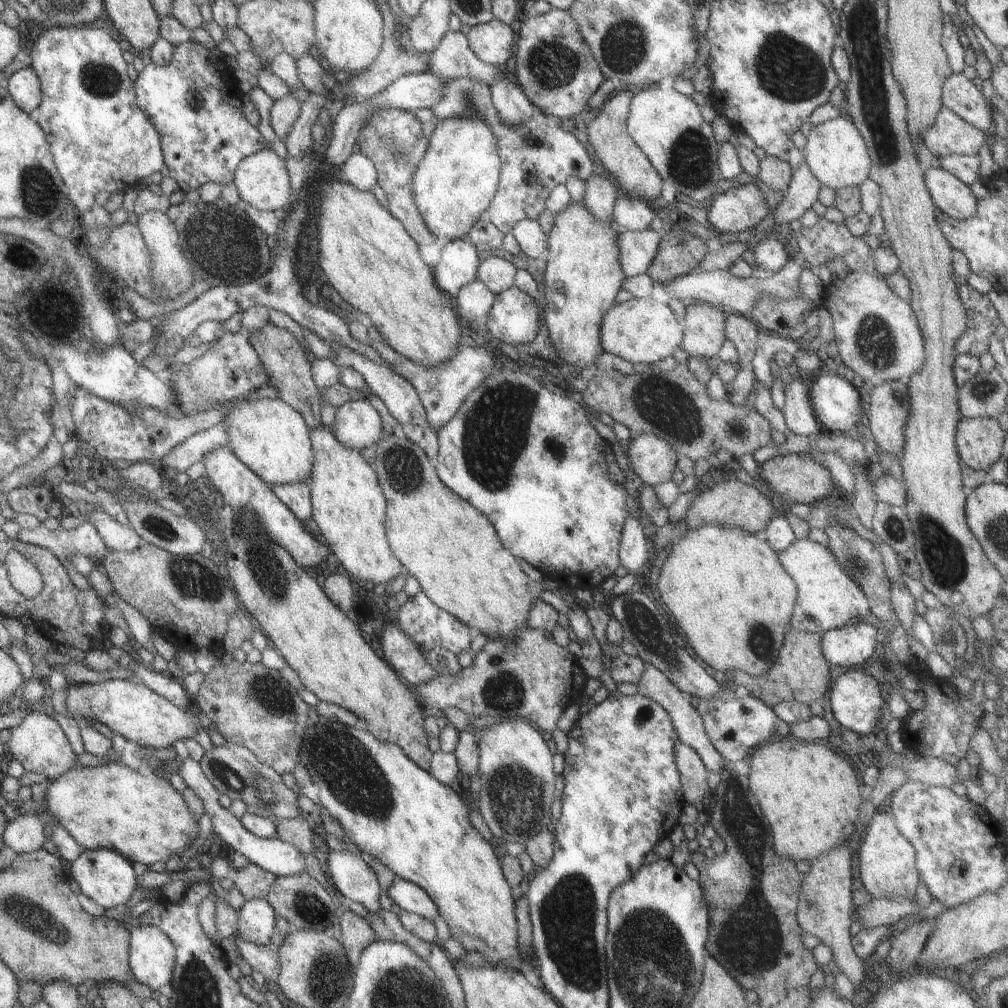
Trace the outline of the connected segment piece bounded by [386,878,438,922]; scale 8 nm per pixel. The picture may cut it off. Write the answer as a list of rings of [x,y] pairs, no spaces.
[[[396,878],[386,888],[386,894],[402,910],[418,914],[418,916],[426,920],[432,920],[432,922],[438,916],[438,907],[434,904],[432,898],[428,896],[428,893],[408,880]]]

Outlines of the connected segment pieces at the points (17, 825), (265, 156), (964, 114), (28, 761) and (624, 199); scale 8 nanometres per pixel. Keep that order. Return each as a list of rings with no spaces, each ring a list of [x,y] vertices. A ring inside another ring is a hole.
[[[36,814],[17,816],[6,825],[2,835],[4,844],[18,854],[43,848],[46,839],[44,825]]]
[[[265,147],[247,156],[240,162],[233,178],[234,186],[238,190],[241,205],[252,206],[256,210],[279,212],[284,210],[292,195],[290,176],[286,168],[286,160],[280,158],[272,149]]]
[[[952,73],[944,82],[941,104],[974,128],[986,130],[995,118],[994,109],[982,91],[963,73]]]
[[[42,711],[28,712],[18,726],[11,727],[10,738],[5,745],[26,771],[42,774],[48,779],[58,778],[70,768],[78,768],[80,764],[66,734],[60,724]]]
[[[620,193],[612,212],[614,228],[620,233],[648,229],[652,220],[656,218],[656,213],[652,203]]]

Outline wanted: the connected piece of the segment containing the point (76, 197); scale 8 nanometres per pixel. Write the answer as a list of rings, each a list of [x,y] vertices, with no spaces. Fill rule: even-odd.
[[[102,25],[54,26],[39,36],[29,53],[32,61],[29,66],[40,76],[42,84],[42,102],[29,116],[43,128],[56,170],[79,215],[96,204],[95,196],[99,192],[134,189],[146,176],[162,170],[165,165],[160,134],[155,132],[146,112],[136,104],[132,80],[127,73],[128,62],[120,44],[108,33]]]

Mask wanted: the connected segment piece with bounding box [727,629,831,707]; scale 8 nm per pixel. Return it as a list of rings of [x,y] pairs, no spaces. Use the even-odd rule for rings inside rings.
[[[790,630],[784,634],[784,644],[780,648],[776,662],[762,676],[752,676],[742,671],[727,672],[732,674],[734,684],[744,685],[749,694],[754,695],[768,706],[776,706],[784,700],[796,701],[809,706],[812,702],[821,702],[824,694],[830,690],[830,666],[824,658],[821,648],[821,635],[804,631]]]

